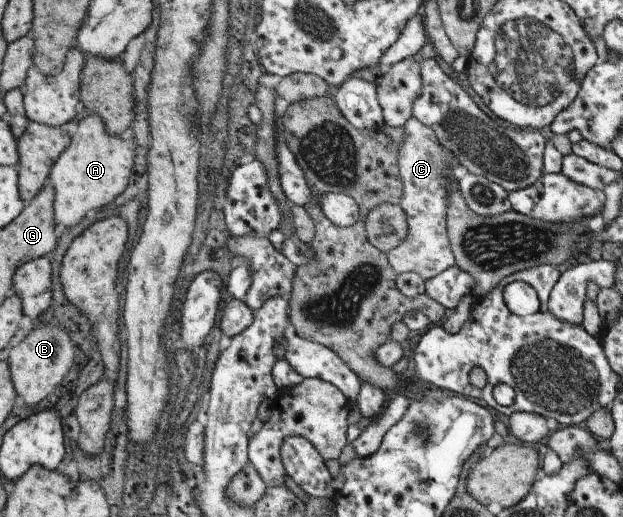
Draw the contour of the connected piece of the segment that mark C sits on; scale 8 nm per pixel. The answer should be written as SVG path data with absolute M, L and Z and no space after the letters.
M415 117L408 118L402 129L404 130L404 137L402 144L397 147L398 159L396 164L402 184L402 195L398 205L406 214L408 229L406 237L395 248L386 252L386 259L396 275L414 272L426 281L454 265L454 256L446 233L445 205L448 199L448 188L456 184L453 180L452 166L457 162L449 151L438 144L431 128L419 122Z

